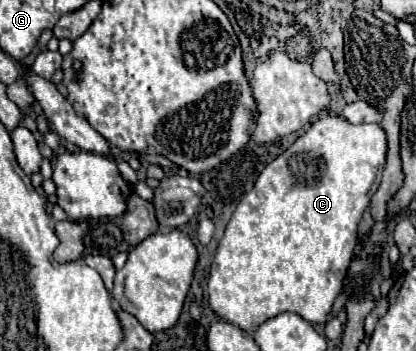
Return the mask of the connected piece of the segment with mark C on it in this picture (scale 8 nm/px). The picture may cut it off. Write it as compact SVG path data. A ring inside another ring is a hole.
M324 115L318 121L314 121L310 125L310 129L294 141L294 145L290 149L286 149L272 163L266 165L266 169L256 179L254 189L242 197L236 211L232 213L232 219L226 225L226 231L224 231L224 235L220 239L220 245L216 249L216 257L214 257L212 267L210 267L210 279L208 279L208 303L210 303L210 309L218 317L222 317L224 321L228 321L232 325L238 325L244 331L256 331L258 325L262 325L266 319L276 317L276 315L286 313L286 311L300 315L304 321L308 321L312 325L326 323L330 307L332 307L332 303L336 301L336 297L342 291L342 281L344 281L348 263L350 263L350 259L354 255L354 247L356 247L356 239L358 239L358 221L360 221L364 209L368 207L370 195L376 193L376 189L380 187L384 163L386 163L386 133L380 129L378 123L352 125L352 123L344 121L342 117L332 117L332 115Z

